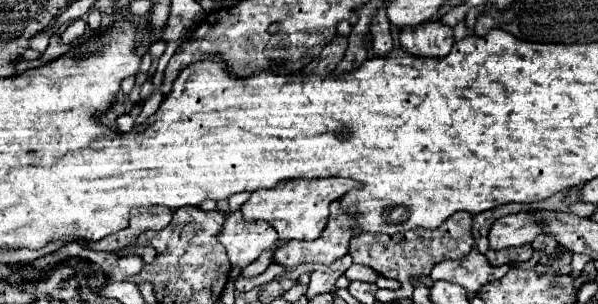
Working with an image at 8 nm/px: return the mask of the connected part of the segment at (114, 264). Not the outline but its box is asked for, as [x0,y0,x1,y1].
[77,248,143,280]

